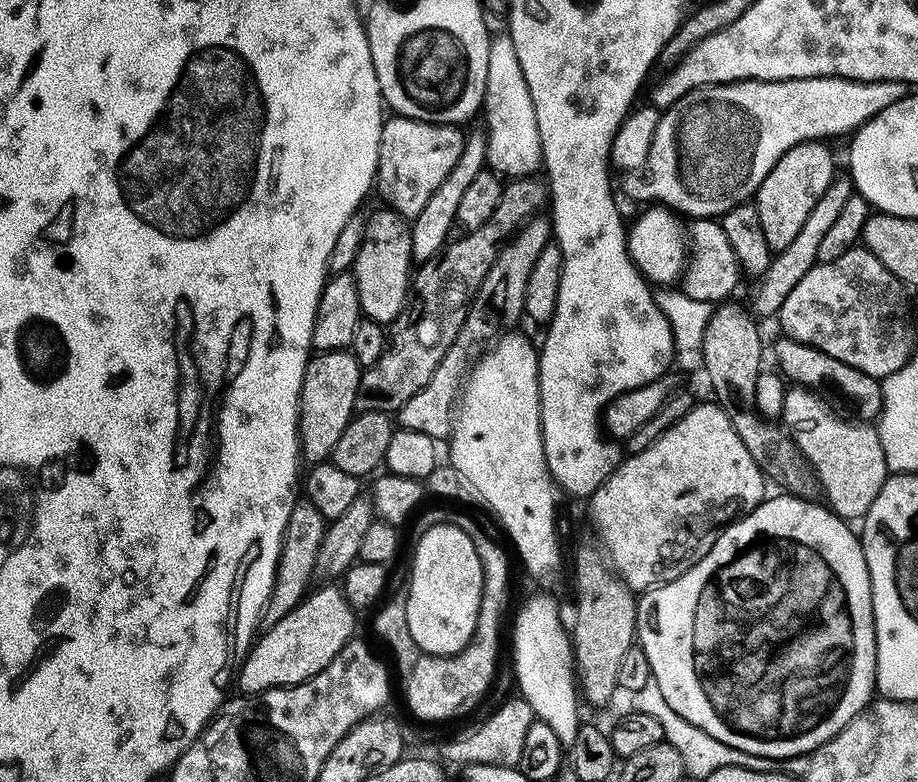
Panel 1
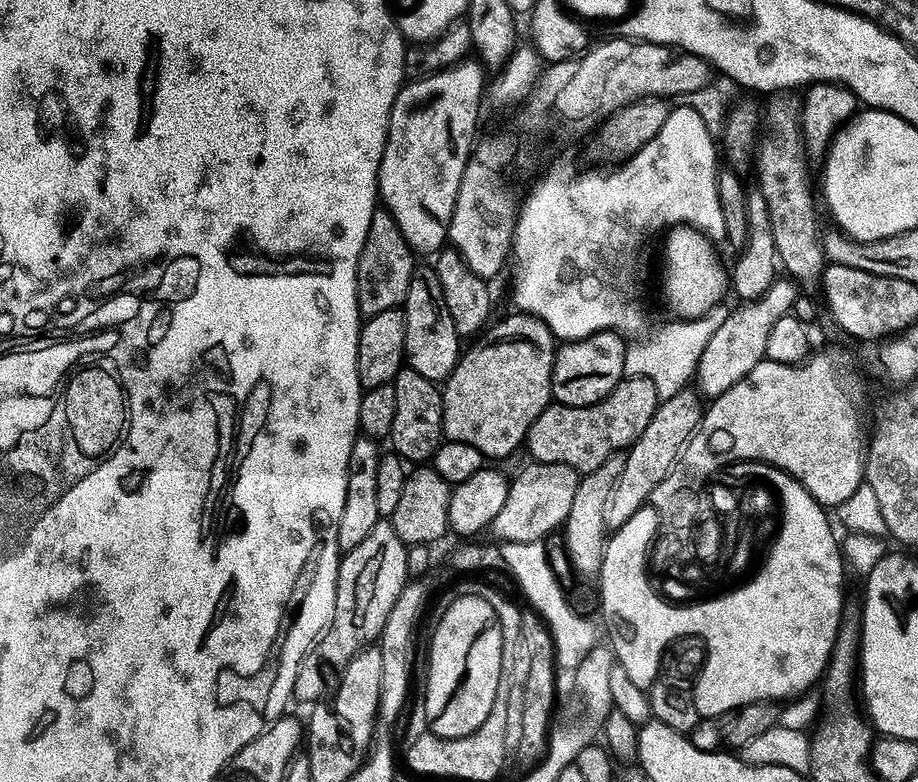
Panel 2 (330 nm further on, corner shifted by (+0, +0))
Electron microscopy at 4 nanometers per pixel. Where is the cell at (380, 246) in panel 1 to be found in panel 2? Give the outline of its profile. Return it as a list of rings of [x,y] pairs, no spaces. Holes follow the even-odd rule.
[[[418,266],[412,271],[410,290],[406,290],[402,307],[406,318],[404,358],[407,367],[418,370],[422,378],[437,382],[447,380],[461,358],[462,338],[454,326],[454,318],[450,318],[450,310],[446,310],[446,298],[442,298],[442,282],[438,282],[435,267]]]

